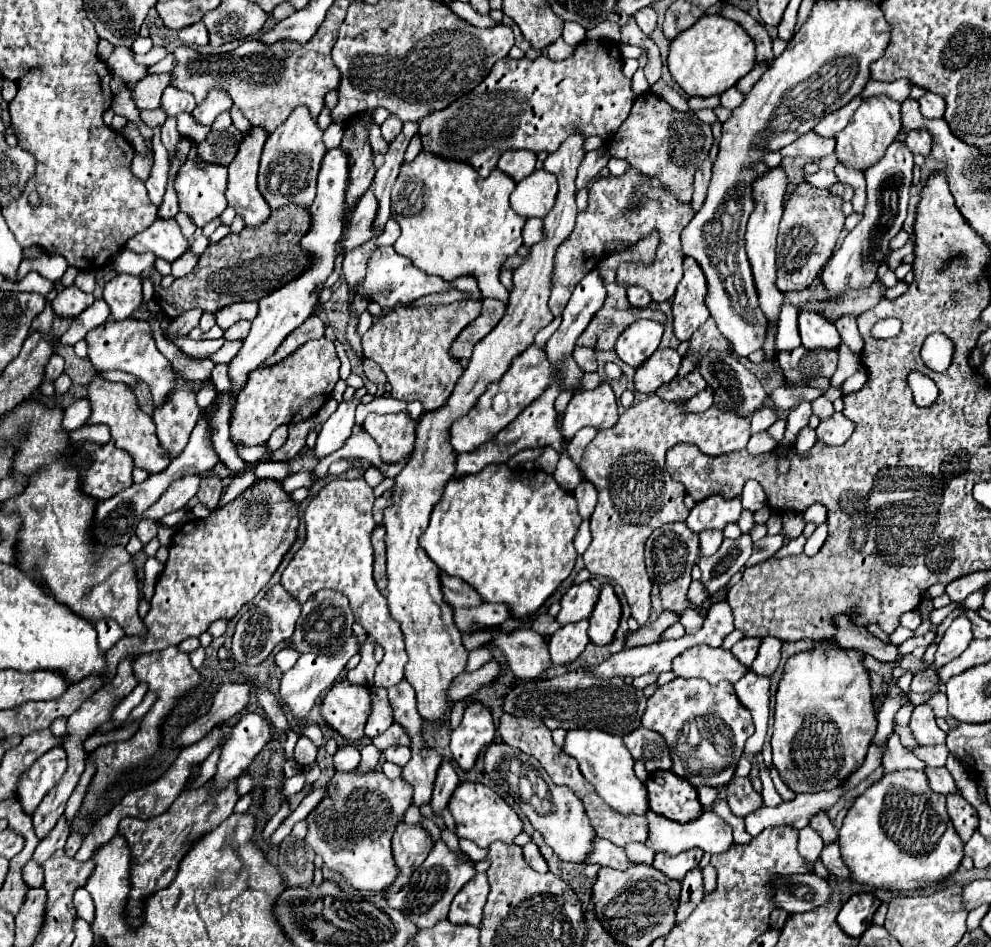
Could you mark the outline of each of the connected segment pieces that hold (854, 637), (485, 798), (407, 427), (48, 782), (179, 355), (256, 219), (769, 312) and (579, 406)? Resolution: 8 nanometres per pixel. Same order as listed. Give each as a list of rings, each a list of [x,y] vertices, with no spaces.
[[[836,616],[834,618],[838,632],[834,636],[834,640],[842,646],[842,648],[854,648],[860,652],[866,652],[882,662],[894,662],[898,658],[902,658],[902,654],[898,652],[898,646],[894,644],[884,644],[880,638],[876,638],[872,632],[868,632],[862,626],[856,626],[848,616]]]
[[[462,782],[454,790],[448,808],[450,808],[450,812],[456,820],[458,838],[468,838],[480,848],[486,848],[496,840],[500,840],[504,844],[512,844],[514,838],[522,832],[522,826],[524,826],[522,820],[518,818],[518,814],[490,786],[484,786],[484,784]]]
[[[408,412],[396,414],[368,414],[362,428],[376,440],[380,446],[380,456],[388,464],[402,462],[408,458],[414,446],[414,428],[416,420]]]
[[[56,746],[42,754],[24,774],[20,774],[16,798],[26,814],[32,814],[38,808],[42,798],[52,790],[56,782],[60,782],[64,772],[66,772],[66,752]]]
[[[153,315],[149,321],[153,337],[156,342],[158,350],[170,360],[174,369],[178,370],[189,380],[208,380],[214,368],[214,363],[210,359],[192,359],[189,358],[174,344],[170,344],[162,335],[159,324],[159,315]]]
[[[254,126],[250,134],[244,136],[242,146],[236,154],[236,158],[230,162],[230,174],[228,174],[228,188],[226,188],[226,198],[228,198],[228,206],[232,206],[236,210],[238,216],[244,218],[244,224],[250,226],[260,226],[262,222],[266,222],[270,218],[270,206],[266,204],[266,200],[262,198],[262,194],[256,188],[256,174],[258,174],[258,162],[260,162],[260,152],[262,146],[268,138],[268,132],[264,128]]]
[[[782,166],[768,168],[762,176],[758,176],[754,180],[754,212],[748,218],[746,236],[744,236],[748,260],[752,264],[754,284],[756,284],[758,296],[760,296],[760,308],[764,310],[770,326],[778,322],[778,314],[780,314],[780,306],[782,306],[782,292],[774,284],[774,280],[776,280],[776,264],[774,264],[774,258],[776,258],[778,222],[780,222],[782,212],[784,212],[786,186],[788,186],[788,178],[786,178],[786,170]]]
[[[602,382],[596,390],[580,390],[566,406],[562,434],[572,438],[580,428],[594,426],[606,430],[618,420],[616,396],[608,382]]]

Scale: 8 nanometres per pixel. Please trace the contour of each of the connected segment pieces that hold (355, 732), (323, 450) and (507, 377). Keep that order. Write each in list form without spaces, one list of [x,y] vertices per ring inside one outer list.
[[[348,680],[336,682],[324,698],[322,716],[348,740],[364,736],[364,724],[370,714],[370,690],[354,686]]]
[[[366,388],[356,390],[354,400],[352,402],[340,402],[338,410],[324,422],[316,446],[314,446],[314,456],[316,460],[324,460],[326,456],[330,456],[332,452],[340,450],[344,446],[344,442],[350,438],[352,426],[354,426],[354,408],[360,402],[360,398],[366,394]]]
[[[534,344],[522,352],[522,356],[516,356],[512,360],[510,370],[502,376],[500,382],[494,382],[488,386],[488,390],[480,396],[478,404],[470,414],[462,416],[460,420],[454,422],[452,426],[452,446],[456,452],[474,452],[478,446],[494,438],[504,426],[508,426],[532,400],[536,400],[544,388],[548,386],[552,376],[552,366],[546,360],[544,350],[536,348]]]

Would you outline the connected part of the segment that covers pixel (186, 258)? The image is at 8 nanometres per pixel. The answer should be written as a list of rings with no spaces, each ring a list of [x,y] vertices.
[[[187,251],[182,254],[182,256],[180,256],[180,258],[171,265],[172,276],[174,276],[174,278],[180,278],[180,276],[190,274],[190,272],[192,272],[192,268],[196,266],[194,258],[196,258],[196,262],[198,262],[198,256],[194,256],[191,251]]]

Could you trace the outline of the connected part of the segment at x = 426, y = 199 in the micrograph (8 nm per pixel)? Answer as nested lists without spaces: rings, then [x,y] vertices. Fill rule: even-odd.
[[[422,150],[412,162],[400,166],[400,176],[396,178],[392,190],[392,218],[400,224],[402,234],[394,242],[394,250],[412,260],[414,266],[426,274],[440,276],[444,280],[454,280],[460,276],[474,276],[480,284],[482,296],[498,298],[508,304],[508,290],[500,284],[500,266],[506,256],[514,256],[522,246],[522,226],[524,218],[510,208],[510,194],[516,188],[512,178],[506,178],[502,170],[494,168],[488,178],[480,178],[472,166],[464,162],[454,162],[452,158],[438,158],[438,154],[426,154]]]

